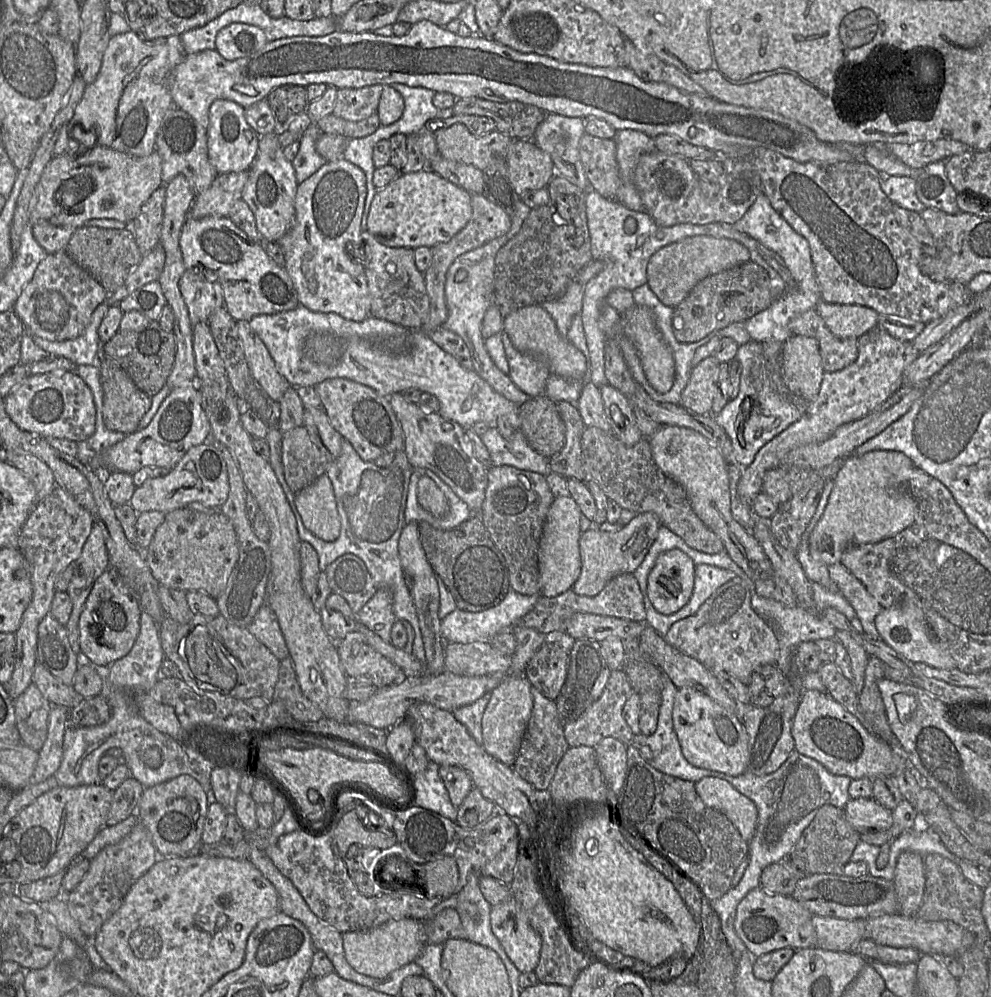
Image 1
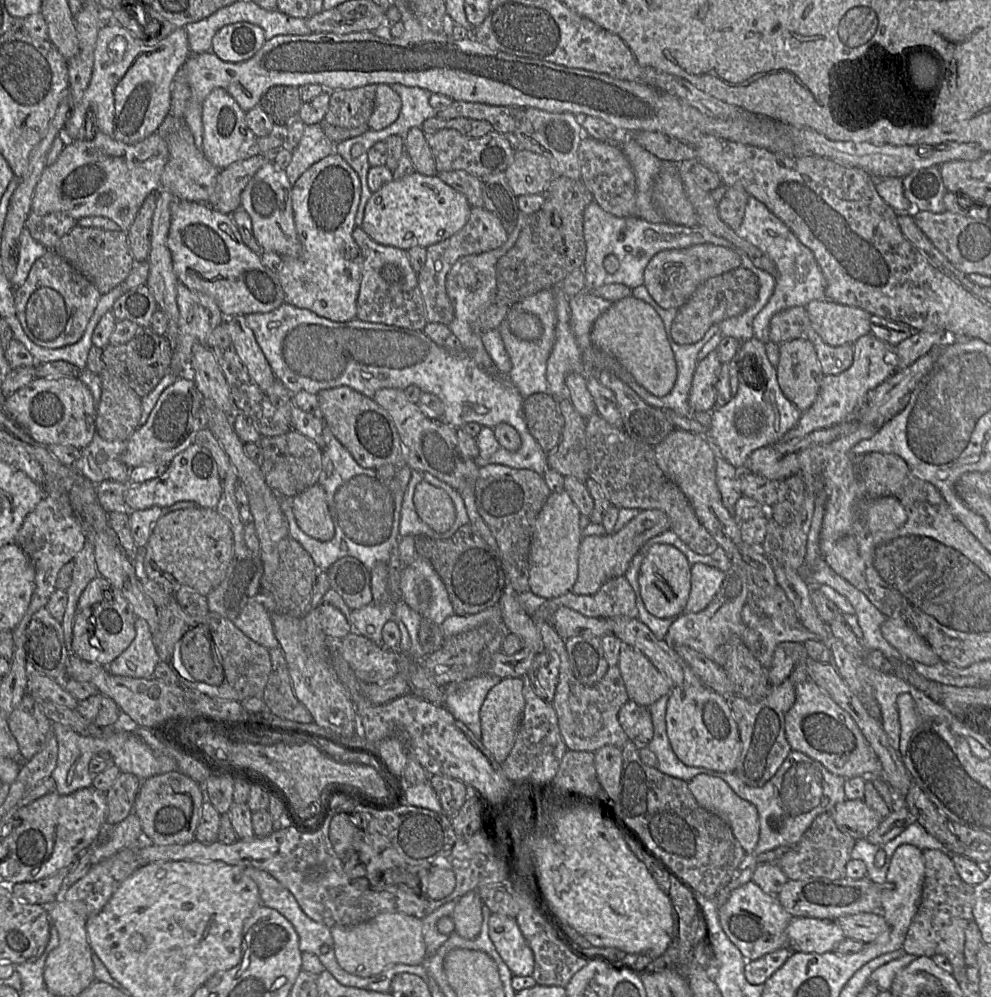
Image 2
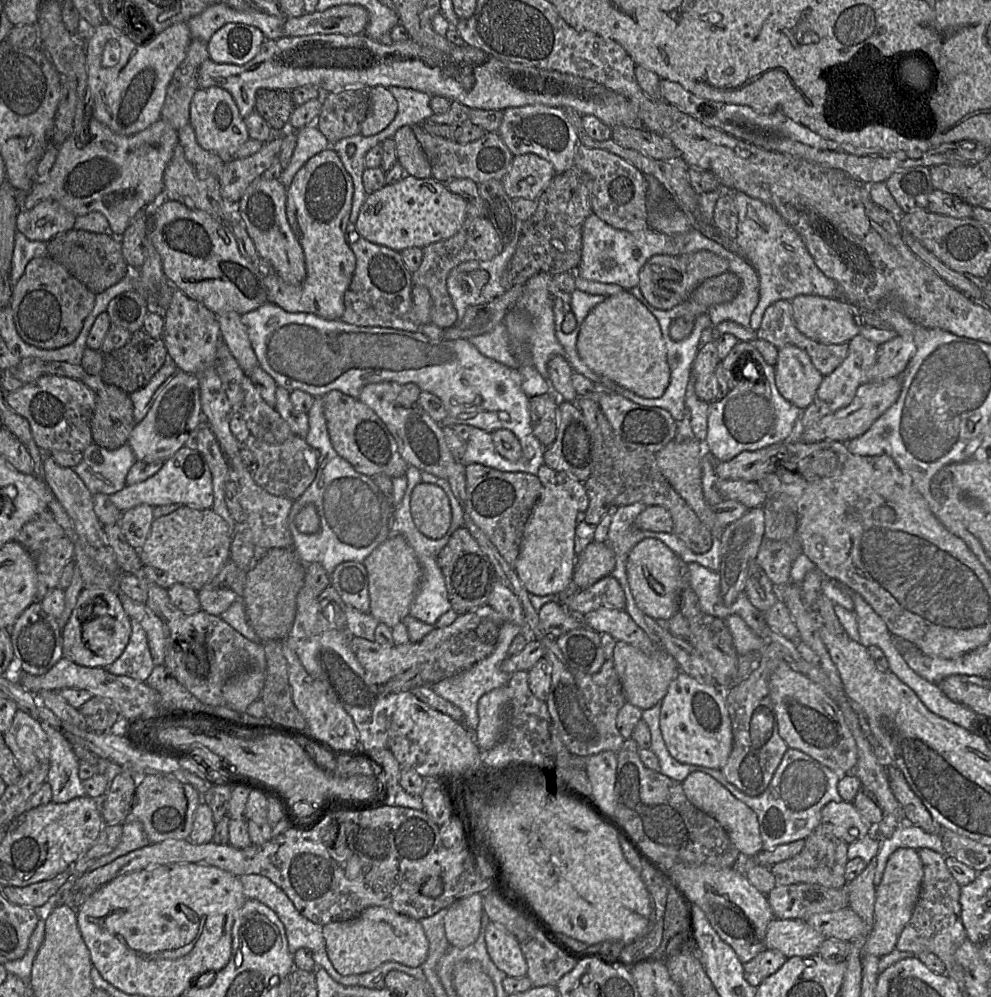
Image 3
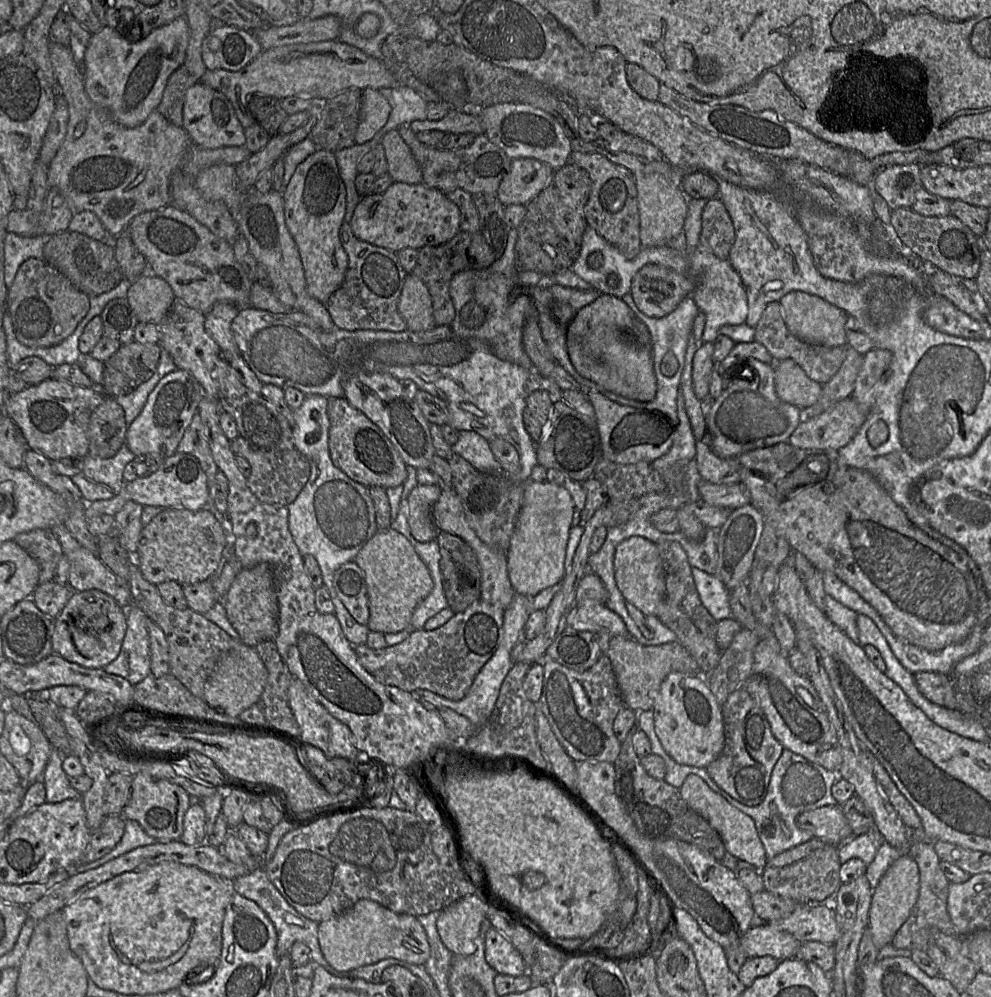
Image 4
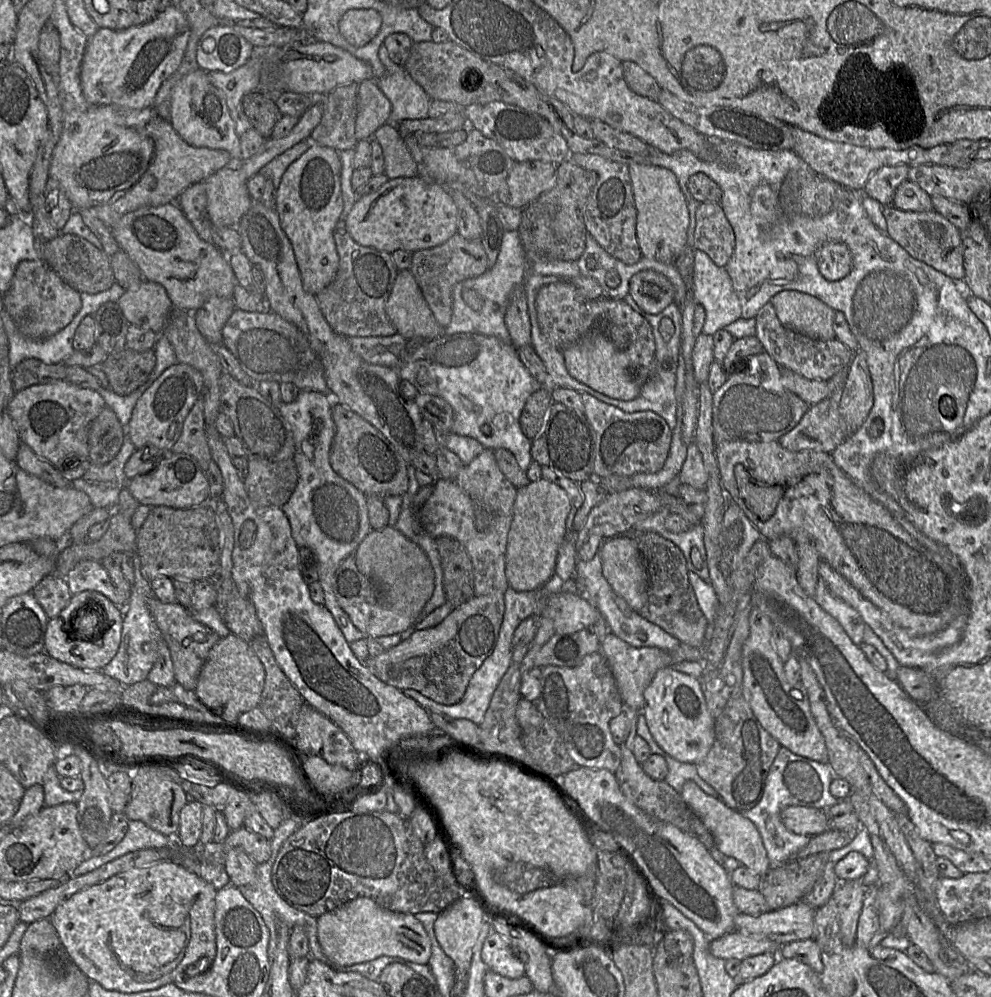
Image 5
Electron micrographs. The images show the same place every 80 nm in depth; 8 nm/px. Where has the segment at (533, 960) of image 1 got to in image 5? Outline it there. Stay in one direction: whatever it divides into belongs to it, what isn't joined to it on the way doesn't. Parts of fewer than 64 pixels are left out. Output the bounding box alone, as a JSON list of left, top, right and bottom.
[481,932,525,979]

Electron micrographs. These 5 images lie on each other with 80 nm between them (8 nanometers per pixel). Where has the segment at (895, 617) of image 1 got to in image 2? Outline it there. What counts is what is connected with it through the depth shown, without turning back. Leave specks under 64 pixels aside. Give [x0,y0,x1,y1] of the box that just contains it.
[881,618,941,665]

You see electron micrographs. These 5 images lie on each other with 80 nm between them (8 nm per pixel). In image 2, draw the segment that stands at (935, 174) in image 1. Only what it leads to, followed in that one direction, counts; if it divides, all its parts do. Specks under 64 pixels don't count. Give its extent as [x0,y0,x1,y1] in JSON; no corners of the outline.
[902,167,947,212]

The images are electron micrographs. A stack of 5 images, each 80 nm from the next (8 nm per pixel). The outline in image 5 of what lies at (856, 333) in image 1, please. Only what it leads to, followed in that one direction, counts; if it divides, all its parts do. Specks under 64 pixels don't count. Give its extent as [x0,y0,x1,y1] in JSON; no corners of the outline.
[769,290,836,340]

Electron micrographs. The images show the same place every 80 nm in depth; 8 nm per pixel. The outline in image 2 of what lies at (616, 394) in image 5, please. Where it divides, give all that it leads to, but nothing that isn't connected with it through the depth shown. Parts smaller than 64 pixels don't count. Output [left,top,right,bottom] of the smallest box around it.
[591,295,677,397]

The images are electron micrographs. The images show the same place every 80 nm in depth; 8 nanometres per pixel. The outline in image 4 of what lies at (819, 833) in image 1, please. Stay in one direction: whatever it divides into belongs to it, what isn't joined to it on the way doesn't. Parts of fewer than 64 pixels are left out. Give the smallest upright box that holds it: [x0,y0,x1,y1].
[762,844,841,903]

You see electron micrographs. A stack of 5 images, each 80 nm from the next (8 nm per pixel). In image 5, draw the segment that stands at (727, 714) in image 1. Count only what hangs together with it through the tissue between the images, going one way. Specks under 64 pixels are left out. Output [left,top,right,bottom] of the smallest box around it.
[644,667,715,764]

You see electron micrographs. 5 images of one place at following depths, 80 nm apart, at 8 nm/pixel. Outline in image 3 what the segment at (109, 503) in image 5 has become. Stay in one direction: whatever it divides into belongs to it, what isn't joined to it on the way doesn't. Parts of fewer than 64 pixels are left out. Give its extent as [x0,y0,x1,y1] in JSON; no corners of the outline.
[73,443,137,495]

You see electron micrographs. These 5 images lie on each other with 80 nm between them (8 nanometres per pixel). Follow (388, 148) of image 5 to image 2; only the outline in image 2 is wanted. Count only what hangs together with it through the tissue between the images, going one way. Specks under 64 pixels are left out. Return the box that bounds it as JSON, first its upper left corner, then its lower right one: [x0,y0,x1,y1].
[404,127,438,176]

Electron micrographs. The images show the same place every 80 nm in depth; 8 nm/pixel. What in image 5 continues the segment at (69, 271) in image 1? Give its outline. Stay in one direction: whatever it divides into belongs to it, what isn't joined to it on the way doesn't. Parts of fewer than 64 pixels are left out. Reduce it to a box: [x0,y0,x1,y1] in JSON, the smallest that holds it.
[3,259,82,339]

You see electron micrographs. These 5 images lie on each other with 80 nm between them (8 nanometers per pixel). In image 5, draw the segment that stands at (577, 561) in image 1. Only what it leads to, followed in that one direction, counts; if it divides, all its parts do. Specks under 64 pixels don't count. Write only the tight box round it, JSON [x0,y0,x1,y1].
[506,478,571,592]

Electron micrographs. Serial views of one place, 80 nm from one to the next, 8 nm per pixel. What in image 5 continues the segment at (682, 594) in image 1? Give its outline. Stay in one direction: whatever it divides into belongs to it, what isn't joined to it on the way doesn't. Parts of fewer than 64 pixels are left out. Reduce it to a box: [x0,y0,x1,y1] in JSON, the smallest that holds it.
[598,536,648,612]

